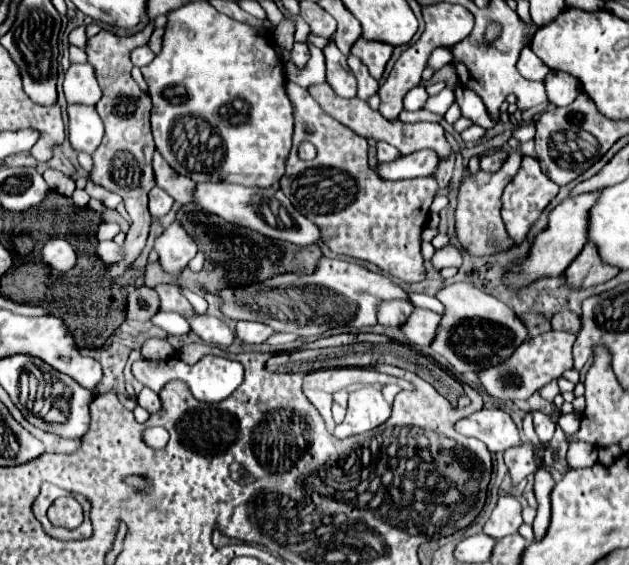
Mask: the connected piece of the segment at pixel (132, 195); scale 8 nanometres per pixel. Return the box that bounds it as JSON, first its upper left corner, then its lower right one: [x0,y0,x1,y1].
[85,21,155,283]

